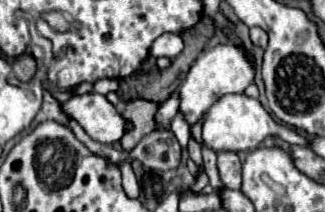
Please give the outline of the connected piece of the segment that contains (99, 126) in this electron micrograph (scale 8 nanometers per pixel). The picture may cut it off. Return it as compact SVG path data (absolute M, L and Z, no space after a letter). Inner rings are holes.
M97 92L73 96L61 106L67 116L75 118L83 130L101 144L115 144L133 128L133 122L125 120L115 106Z

